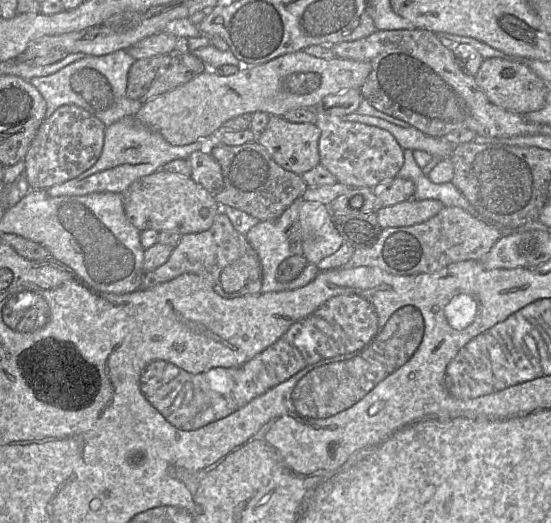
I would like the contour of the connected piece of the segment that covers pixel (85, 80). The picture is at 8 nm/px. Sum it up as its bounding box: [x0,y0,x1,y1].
[70,68,114,109]

